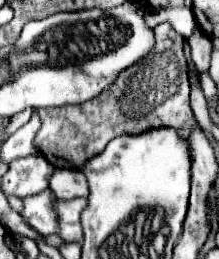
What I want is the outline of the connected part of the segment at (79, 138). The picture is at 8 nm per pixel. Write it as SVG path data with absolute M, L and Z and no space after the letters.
M169 22L155 26L157 44L139 64L123 70L119 78L97 98L61 108L41 108L41 128L35 136L37 150L55 168L79 170L89 158L101 154L105 146L121 134L141 134L151 128L173 126L181 136L189 136L197 128L197 120L189 106L187 60L183 56L183 36Z

